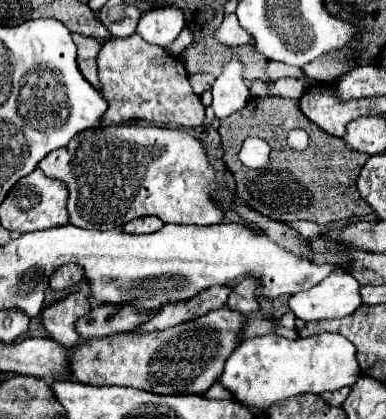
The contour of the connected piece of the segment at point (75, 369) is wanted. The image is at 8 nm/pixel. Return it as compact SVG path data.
M73 292L61 300L55 300L53 304L45 306L41 310L41 324L47 330L47 334L59 342L61 346L67 348L69 352L69 372L73 380L81 384L91 384L91 386L131 386L139 390L147 390L153 394L203 394L207 392L223 374L225 360L229 354L239 346L241 332L245 328L247 316L241 312L235 312L227 306L211 310L195 320L177 324L173 328L165 330L153 330L147 334L141 332L125 332L125 334L113 334L105 338L83 338L75 330L75 322L87 314L87 308L91 308L89 298L85 294Z

